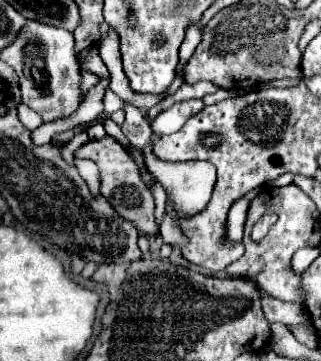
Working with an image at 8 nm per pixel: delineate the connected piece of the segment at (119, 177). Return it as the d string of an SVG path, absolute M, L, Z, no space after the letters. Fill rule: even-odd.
M112 136L90 140L76 150L76 158L88 158L98 164L100 178L102 178L100 192L124 220L130 220L138 228L138 232L142 232L144 236L152 236L158 232L154 222L154 196L142 182L140 168L134 162L132 154L120 142L116 142Z

